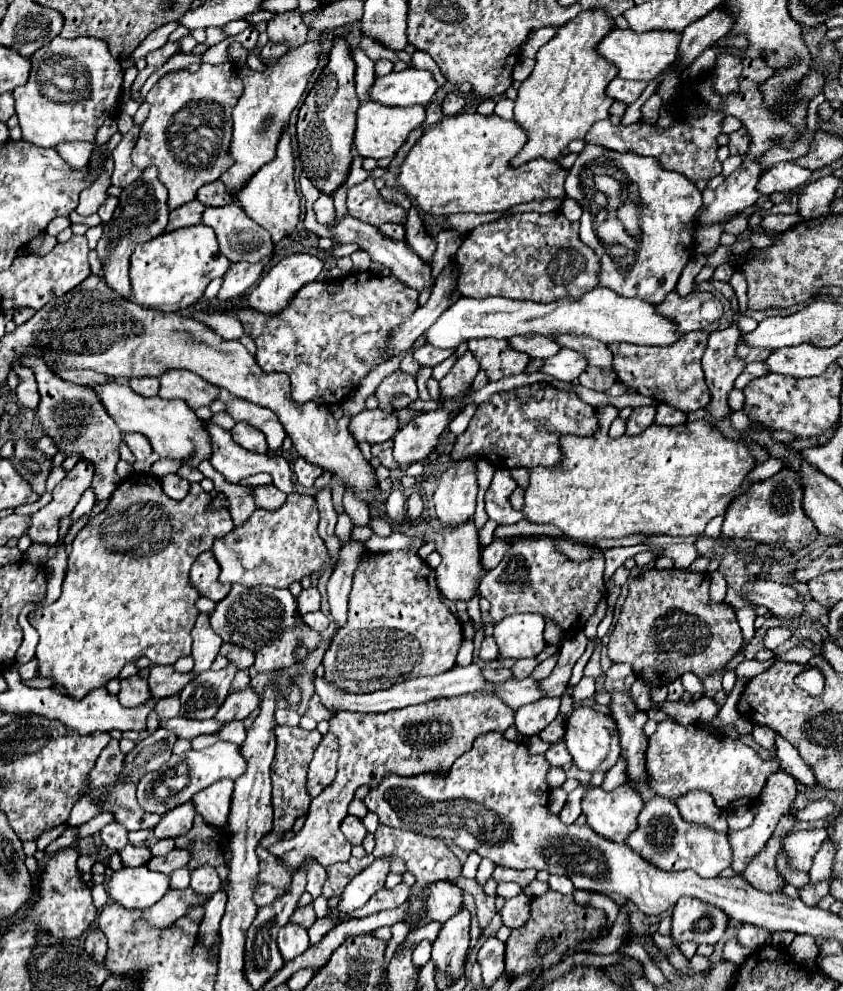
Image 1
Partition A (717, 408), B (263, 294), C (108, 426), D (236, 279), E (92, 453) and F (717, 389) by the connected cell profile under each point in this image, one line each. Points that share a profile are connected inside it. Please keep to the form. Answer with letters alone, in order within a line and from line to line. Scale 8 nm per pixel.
A F
B
C E
D

